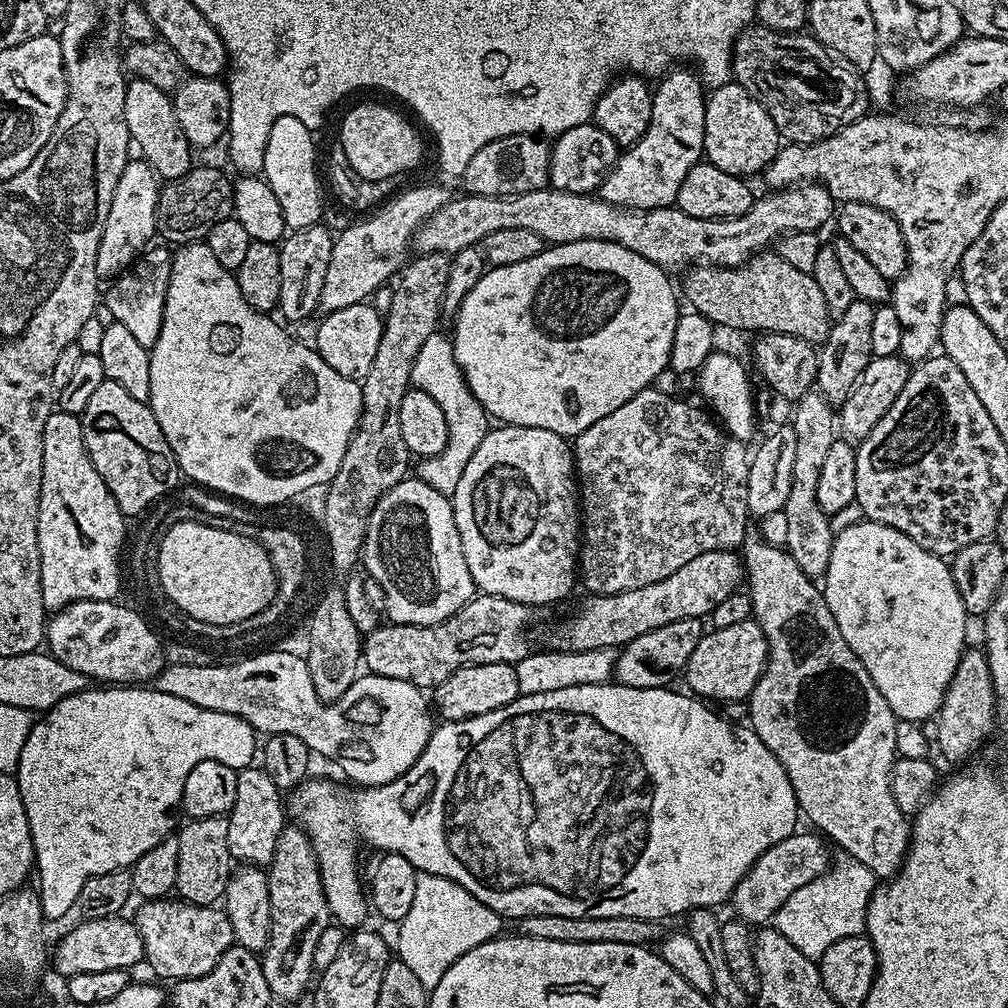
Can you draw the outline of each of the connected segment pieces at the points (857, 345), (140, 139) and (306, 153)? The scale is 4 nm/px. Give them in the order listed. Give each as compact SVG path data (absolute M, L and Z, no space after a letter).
M865 300L850 302L850 307L842 314L842 318L834 321L828 337L818 348L818 370L815 387L824 395L829 404L839 406L845 404L848 396L856 388L860 375L873 358L870 350L870 337L874 323L874 305Z
M135 78L128 80L126 90L126 126L133 145L140 147L139 155L148 163L161 181L167 182L182 178L194 166L194 149L188 143L186 134L178 122L178 114L172 105L172 96L158 90L154 82Z
M283 116L278 118L270 126L270 134L266 138L266 150L264 151L264 170L262 179L274 192L281 207L283 227L288 230L305 228L321 223L324 212L324 200L320 197L320 176L316 173L316 144L312 141L313 129L306 127L298 118Z

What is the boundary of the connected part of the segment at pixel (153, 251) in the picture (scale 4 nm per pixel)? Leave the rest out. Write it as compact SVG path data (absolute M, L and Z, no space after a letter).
M168 246L164 248L149 247L140 253L119 276L111 281L112 284L107 285L106 291L103 293L102 302L110 310L113 321L122 326L126 326L126 330L130 330L130 334L134 334L135 340L141 344L143 348L152 349L154 342L158 340L158 330L162 328L162 314L166 306L166 286L170 286L170 266L174 255L173 249Z

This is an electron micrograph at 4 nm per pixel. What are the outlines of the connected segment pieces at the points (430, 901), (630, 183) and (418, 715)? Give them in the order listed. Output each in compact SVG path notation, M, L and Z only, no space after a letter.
M421 872L418 887L414 889L414 906L410 906L406 918L399 921L394 952L418 977L418 982L431 990L442 982L442 974L446 974L446 970L450 970L450 966L454 966L462 954L501 935L500 924L500 915L490 910L490 906L482 906L482 902L478 902L470 890L458 886L450 878Z
M671 69L657 83L652 94L650 126L646 126L646 134L638 142L627 145L617 155L616 165L598 189L600 199L636 212L675 205L683 179L703 157L706 99L699 75L691 69L678 69Z
M269 650L257 656L245 656L235 662L228 662L223 668L220 662L210 665L180 665L169 663L158 675L155 683L162 694L174 694L174 698L182 698L185 702L194 702L194 706L202 706L204 710L214 710L222 714L234 714L242 718L260 734L294 734L294 738L302 738L306 742L309 753L325 756L333 760L353 785L361 788L382 786L386 782L394 782L426 750L426 742L432 737L434 716L430 704L424 701L425 693L410 682L402 682L398 678L386 678L371 674L360 674L356 681L340 698L332 703L324 703L314 692L310 682L310 671L307 670L305 657L296 652L276 652Z

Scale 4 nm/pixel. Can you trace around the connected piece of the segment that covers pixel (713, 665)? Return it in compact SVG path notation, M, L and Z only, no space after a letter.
M756 619L737 622L734 626L712 628L705 631L701 640L690 654L688 664L682 671L682 679L688 683L687 691L705 701L747 701L754 690L768 661L768 643L762 626Z

